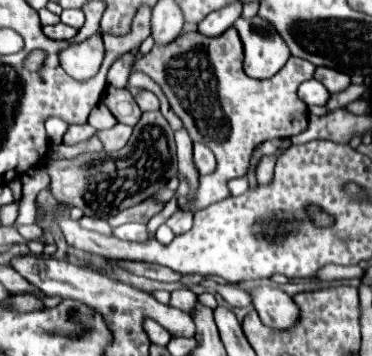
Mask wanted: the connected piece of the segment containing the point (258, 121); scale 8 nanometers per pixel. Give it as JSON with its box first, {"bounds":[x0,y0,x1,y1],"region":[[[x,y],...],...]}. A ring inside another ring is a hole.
{"bounds":[134,28,316,212],"region":[[[228,28],[224,34],[220,34],[216,38],[204,36],[198,30],[184,32],[174,42],[154,46],[144,58],[136,60],[136,64],[134,64],[136,70],[146,72],[162,88],[164,96],[170,102],[170,108],[184,122],[184,128],[188,130],[190,138],[204,142],[216,156],[216,162],[218,162],[216,174],[200,178],[196,200],[190,202],[186,206],[186,210],[196,212],[196,210],[210,206],[212,202],[228,198],[230,196],[228,180],[246,174],[250,154],[260,142],[270,140],[270,138],[292,138],[292,136],[300,134],[302,130],[306,130],[306,126],[308,126],[308,116],[306,116],[308,106],[296,94],[298,86],[314,76],[316,68],[308,60],[300,60],[296,56],[290,56],[288,62],[284,64],[284,68],[266,80],[250,78],[242,70],[242,62],[244,62],[244,50],[242,50],[240,36],[236,34],[236,28]]]}

